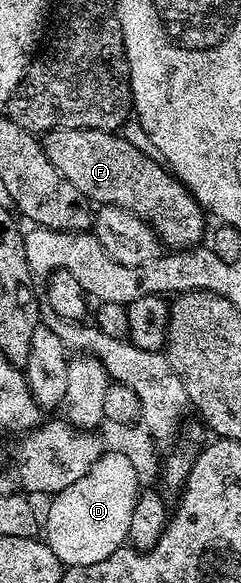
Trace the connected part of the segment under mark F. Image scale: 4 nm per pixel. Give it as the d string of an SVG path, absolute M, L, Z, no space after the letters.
M55 128L43 137L42 145L46 158L93 205L113 204L133 212L138 218L145 220L156 231L160 243L168 250L187 250L195 248L204 236L204 219L206 213L198 201L188 193L188 187L159 159L147 156L136 144L123 140L123 135L89 128Z

